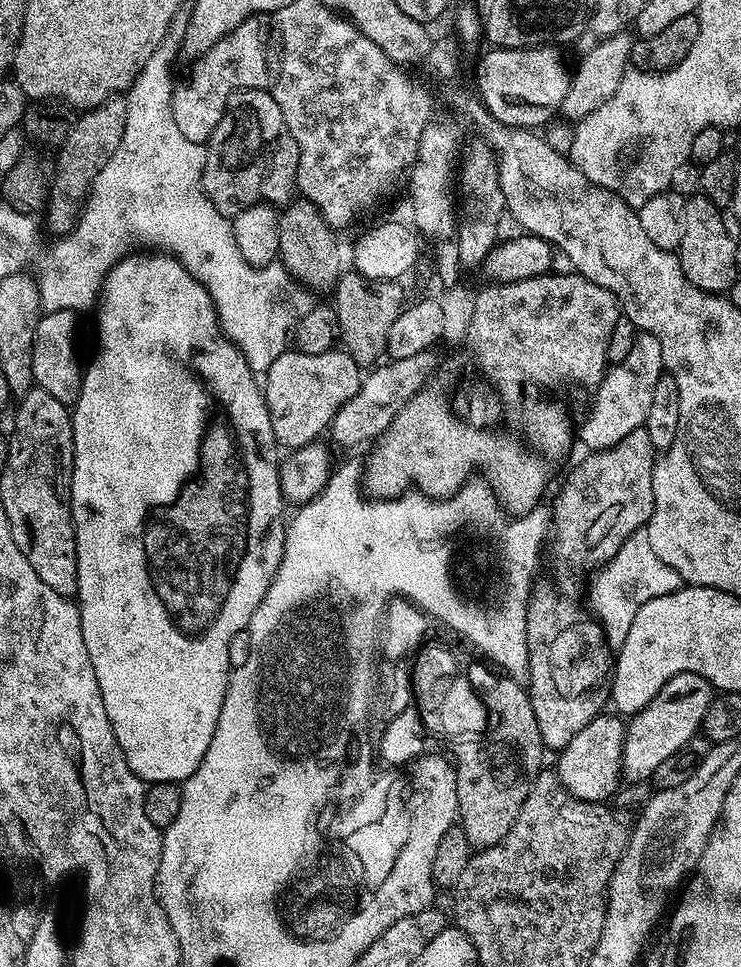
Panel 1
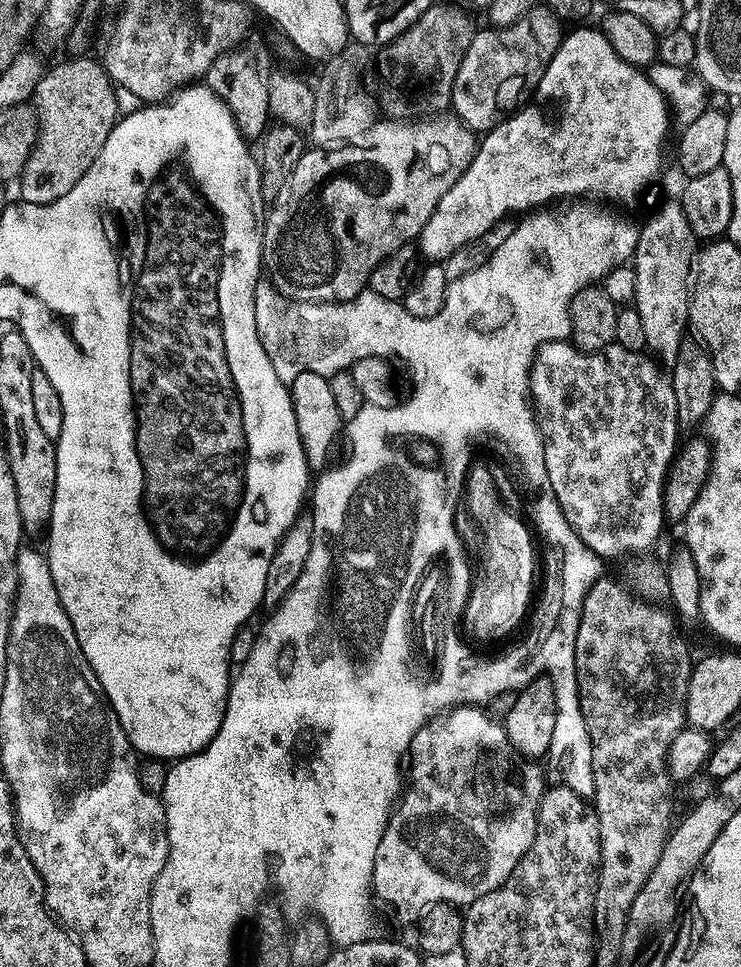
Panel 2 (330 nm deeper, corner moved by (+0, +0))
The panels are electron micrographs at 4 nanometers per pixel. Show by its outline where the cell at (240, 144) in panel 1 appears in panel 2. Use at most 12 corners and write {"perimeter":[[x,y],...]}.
{"perimeter":[[241,46],[210,66],[206,87],[241,135],[270,124],[266,49]]}

